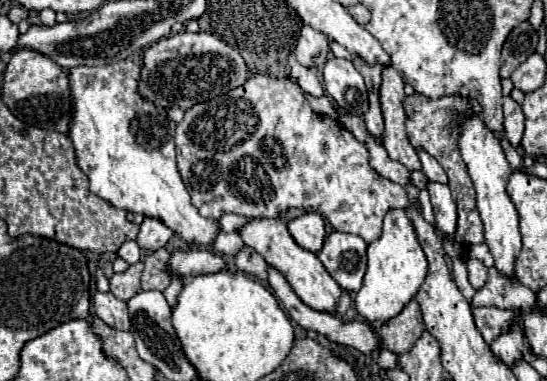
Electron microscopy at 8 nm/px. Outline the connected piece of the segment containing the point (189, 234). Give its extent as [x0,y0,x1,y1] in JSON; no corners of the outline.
[68,60,218,244]

